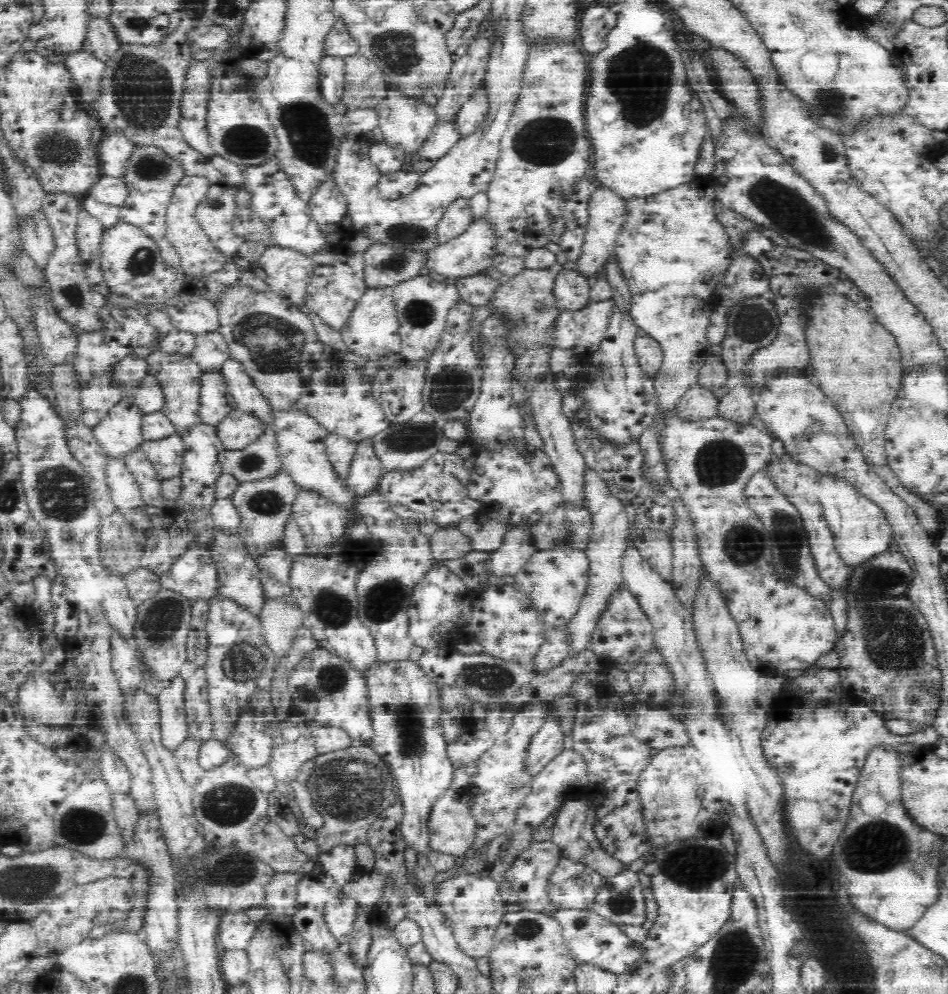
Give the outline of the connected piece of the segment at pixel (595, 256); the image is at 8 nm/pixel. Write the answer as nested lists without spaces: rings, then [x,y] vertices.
[[[597,189],[598,192],[594,192],[594,196],[590,198],[589,204],[586,209],[582,212],[582,217],[585,222],[585,232],[584,232],[584,240],[583,245],[581,246],[581,253],[576,260],[577,270],[582,273],[588,280],[591,282],[597,280],[602,277],[602,270],[604,265],[607,263],[609,259],[613,259],[614,257],[614,247],[615,247],[615,238],[621,229],[621,224],[623,223],[623,218],[621,217],[625,213],[625,202],[626,200],[622,200],[620,196],[616,198],[616,193],[612,194],[610,190],[600,190]]]

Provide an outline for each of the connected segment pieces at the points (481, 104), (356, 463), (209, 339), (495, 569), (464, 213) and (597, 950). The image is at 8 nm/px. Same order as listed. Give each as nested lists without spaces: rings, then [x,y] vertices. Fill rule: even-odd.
[[[481,87],[460,107],[453,125],[461,136],[470,136],[482,126],[489,114],[489,99],[486,90]]]
[[[372,437],[358,442],[345,480],[348,488],[353,490],[358,498],[368,497],[378,491],[380,478],[386,473],[373,451],[371,440]]]
[[[217,331],[210,334],[198,334],[196,348],[192,352],[193,361],[206,372],[220,371],[229,359],[228,345],[225,338]]]
[[[510,527],[502,546],[492,551],[486,562],[486,571],[490,576],[512,576],[520,572],[528,563],[536,548],[531,545],[532,537],[527,528]]]
[[[460,197],[453,200],[438,224],[438,241],[445,243],[457,237],[469,227],[473,220],[470,199]]]
[[[560,907],[560,910],[556,910],[556,914],[552,915],[560,922],[562,932],[564,932],[564,942],[570,948],[576,962],[594,962],[598,966],[604,966],[604,970],[623,974],[628,967],[632,966],[642,956],[640,950],[632,950],[636,946],[634,938],[630,940],[620,930],[618,924],[594,914],[590,907],[586,909],[574,907],[572,910]]]

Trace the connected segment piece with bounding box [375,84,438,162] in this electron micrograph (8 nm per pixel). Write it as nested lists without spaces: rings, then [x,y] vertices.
[[[388,84],[389,93],[378,105],[375,106],[378,118],[380,118],[377,135],[382,142],[400,147],[407,155],[407,162],[420,150],[422,143],[428,138],[433,126],[438,122],[435,107],[417,100],[416,98],[404,96],[396,86]]]

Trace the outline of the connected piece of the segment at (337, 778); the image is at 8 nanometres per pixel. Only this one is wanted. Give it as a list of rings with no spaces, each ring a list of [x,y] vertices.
[[[350,746],[346,750],[326,752],[312,759],[303,779],[312,795],[312,808],[324,819],[322,828],[311,832],[323,860],[328,860],[334,848],[340,845],[352,845],[363,852],[367,843],[367,830],[371,824],[384,809],[401,802],[388,768],[380,754],[376,754],[376,750],[368,746],[360,746],[356,750]]]

